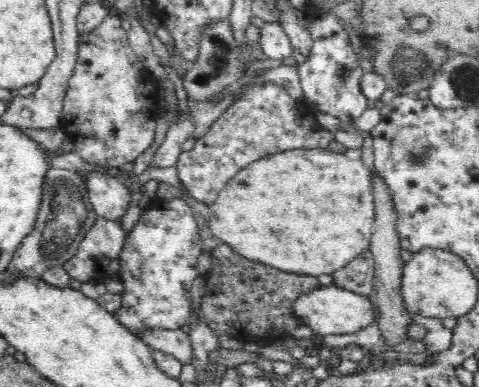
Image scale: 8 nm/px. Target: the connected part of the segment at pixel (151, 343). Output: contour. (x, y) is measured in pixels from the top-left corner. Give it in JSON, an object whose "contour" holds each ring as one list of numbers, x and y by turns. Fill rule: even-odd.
{"contour":[[150,330,142,334,142,340,151,350,172,355,180,364,195,367,194,350,190,334,177,330]]}

